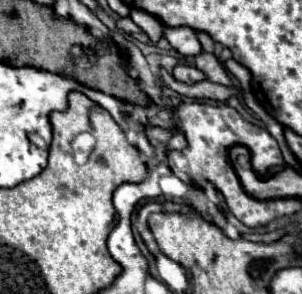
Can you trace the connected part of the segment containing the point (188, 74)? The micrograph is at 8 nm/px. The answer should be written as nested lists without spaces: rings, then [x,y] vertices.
[[[181,63],[173,69],[173,77],[181,83],[199,83],[203,81],[203,71],[199,71],[197,67],[193,65],[187,65],[187,63]]]

